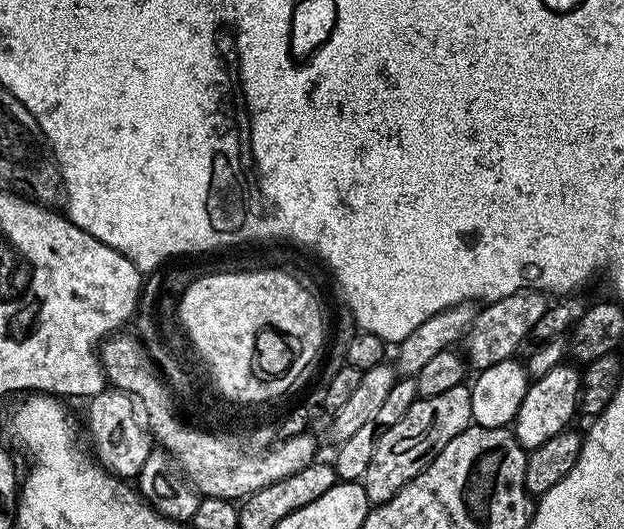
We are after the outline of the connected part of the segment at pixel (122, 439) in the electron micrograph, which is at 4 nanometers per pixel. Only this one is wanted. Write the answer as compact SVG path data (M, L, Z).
M108 386L100 394L89 397L88 404L90 409L86 412L86 424L90 427L89 443L98 463L113 476L137 478L148 454L156 447L154 435L148 426L148 410L144 410L144 402L140 402L131 392Z

